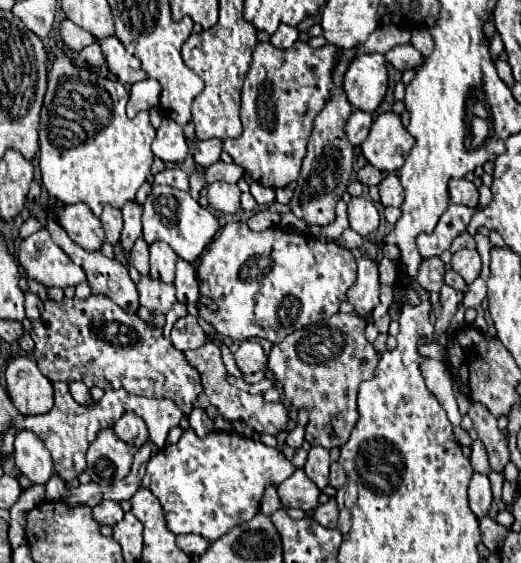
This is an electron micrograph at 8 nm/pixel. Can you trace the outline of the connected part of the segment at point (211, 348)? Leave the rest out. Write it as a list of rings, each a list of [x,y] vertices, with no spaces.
[[[207,343],[205,347],[201,349],[195,349],[195,351],[185,351],[185,359],[187,363],[191,363],[191,367],[195,367],[201,375],[201,383],[203,383],[203,391],[195,403],[195,409],[199,407],[209,407],[209,405],[215,405],[219,415],[225,419],[225,421],[243,421],[247,427],[251,427],[255,433],[267,433],[267,435],[279,435],[281,431],[287,431],[287,423],[289,423],[289,411],[283,403],[269,403],[263,399],[263,393],[257,393],[257,395],[251,395],[247,391],[241,391],[239,387],[231,385],[229,383],[229,375],[227,375],[227,369],[225,369],[225,363],[221,359],[221,351],[215,343]]]

